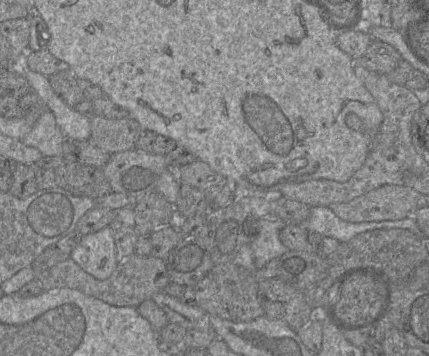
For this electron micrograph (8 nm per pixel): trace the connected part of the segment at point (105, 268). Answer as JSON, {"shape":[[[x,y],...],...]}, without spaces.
{"shape":[[[111,228],[83,235],[71,252],[74,260],[85,272],[99,280],[105,280],[116,269],[117,253]]]}

